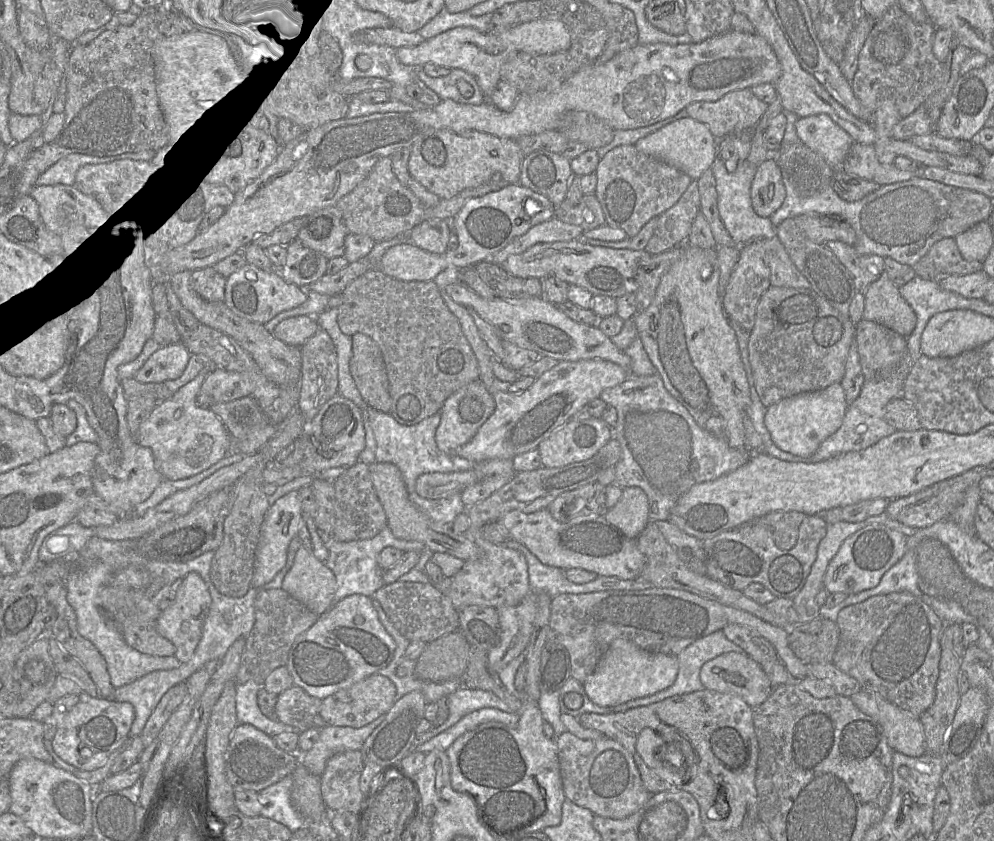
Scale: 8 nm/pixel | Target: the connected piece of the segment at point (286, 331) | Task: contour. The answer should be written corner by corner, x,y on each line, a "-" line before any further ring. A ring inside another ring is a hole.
293,316
282,320
273,330
273,335
293,346
303,346
320,329
312,316

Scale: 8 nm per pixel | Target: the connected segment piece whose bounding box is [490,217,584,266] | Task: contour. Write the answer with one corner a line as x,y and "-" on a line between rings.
553,217
533,226
525,234
513,239
503,249
494,254
490,261
501,266
510,255
522,253
537,243
579,239
583,231
579,226
564,223

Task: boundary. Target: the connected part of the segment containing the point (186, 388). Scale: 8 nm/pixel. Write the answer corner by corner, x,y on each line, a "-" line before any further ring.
215,366
204,368
171,397
158,402
139,424
135,439
139,445
151,449
163,479
179,480
191,477
230,453
231,436
227,429
209,407
202,407
196,402
199,388
213,368

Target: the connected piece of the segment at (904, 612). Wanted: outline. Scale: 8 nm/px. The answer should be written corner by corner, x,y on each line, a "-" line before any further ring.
892,592
872,596
843,608
835,622
840,637
832,663
855,678
861,690
875,692
917,717
933,704
941,657
940,636
946,624
931,607
909,592

